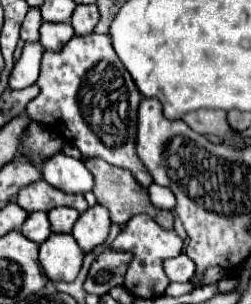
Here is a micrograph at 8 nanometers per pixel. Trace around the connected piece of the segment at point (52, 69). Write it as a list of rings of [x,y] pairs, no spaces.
[[[93,32],[87,36],[73,36],[63,50],[47,50],[41,60],[37,84],[41,92],[27,104],[27,116],[31,120],[63,134],[65,140],[81,150],[83,160],[103,158],[113,166],[129,170],[143,188],[153,184],[151,174],[147,174],[147,168],[135,154],[137,108],[143,96],[127,68],[119,62],[107,34]]]

